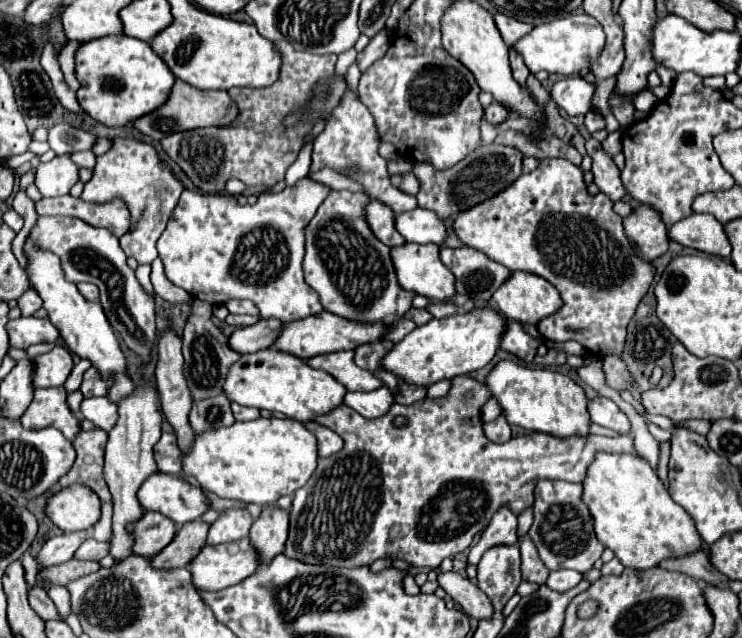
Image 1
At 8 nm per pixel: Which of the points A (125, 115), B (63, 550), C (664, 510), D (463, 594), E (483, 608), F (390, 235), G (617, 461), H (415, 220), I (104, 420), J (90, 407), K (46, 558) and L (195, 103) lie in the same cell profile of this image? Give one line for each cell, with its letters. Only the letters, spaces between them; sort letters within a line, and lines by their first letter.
A
B K
C G
D E
F
H
I J
L

